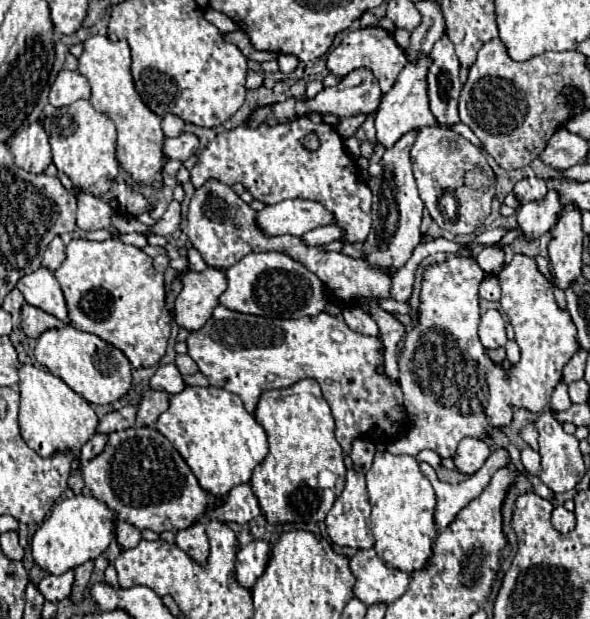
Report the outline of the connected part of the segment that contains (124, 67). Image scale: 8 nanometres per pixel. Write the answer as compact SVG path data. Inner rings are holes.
M93 35L85 41L85 51L79 57L79 73L91 83L91 105L107 115L117 127L117 161L139 185L151 185L155 189L163 187L163 165L167 157L163 155L165 135L161 131L161 117L153 113L139 93L135 91L131 77L131 53L125 41L109 41L105 35Z

